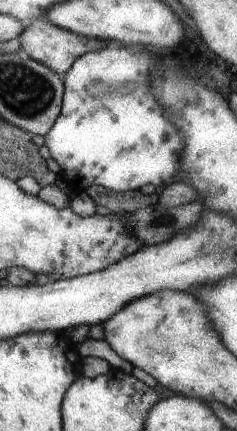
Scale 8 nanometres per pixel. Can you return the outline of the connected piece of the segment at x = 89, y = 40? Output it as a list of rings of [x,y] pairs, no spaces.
[[[40,18],[33,22],[20,36],[24,42],[26,56],[60,74],[68,72],[75,60],[87,52],[102,50],[108,45],[104,39],[80,36],[58,28],[48,20]]]

